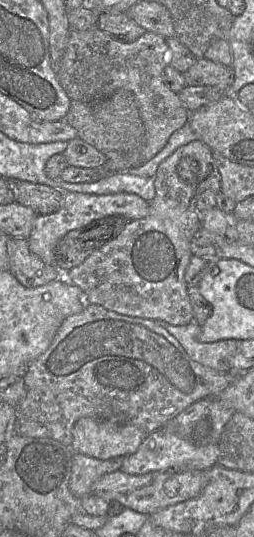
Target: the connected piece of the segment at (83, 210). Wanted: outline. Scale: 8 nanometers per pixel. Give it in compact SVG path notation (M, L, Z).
M64 192L63 205L50 215L37 215L32 232L27 239L30 251L44 263L55 266L54 250L58 241L68 232L81 229L95 220L109 216L122 216L128 221L145 218L149 214L149 203L135 194L115 193L91 195L76 192Z

